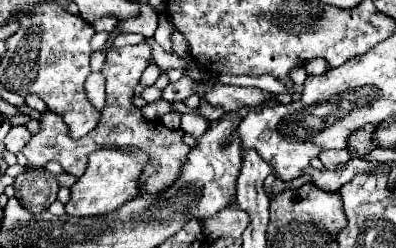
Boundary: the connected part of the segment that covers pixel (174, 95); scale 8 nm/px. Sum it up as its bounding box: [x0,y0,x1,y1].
[162,76,198,102]

